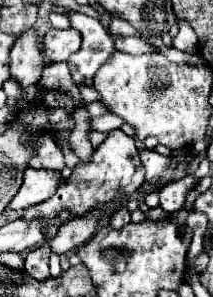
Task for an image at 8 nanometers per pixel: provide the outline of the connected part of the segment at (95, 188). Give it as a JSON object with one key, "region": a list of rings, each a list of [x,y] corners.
{"region":[[[114,129],[92,151],[92,155],[86,161],[78,161],[78,165],[72,169],[72,175],[64,177],[64,183],[60,183],[60,187],[56,189],[56,193],[50,199],[46,199],[44,203],[28,207],[24,211],[24,219],[32,221],[38,217],[44,217],[44,221],[50,225],[46,237],[52,237],[58,231],[56,213],[60,209],[70,209],[74,215],[80,217],[80,215],[88,213],[94,205],[106,203],[108,199],[114,199],[120,191],[124,191],[126,195],[136,193],[142,183],[144,183],[144,167],[142,167],[142,161],[138,157],[138,149],[134,145],[134,139],[128,137],[126,133],[122,133],[120,129]]]}

